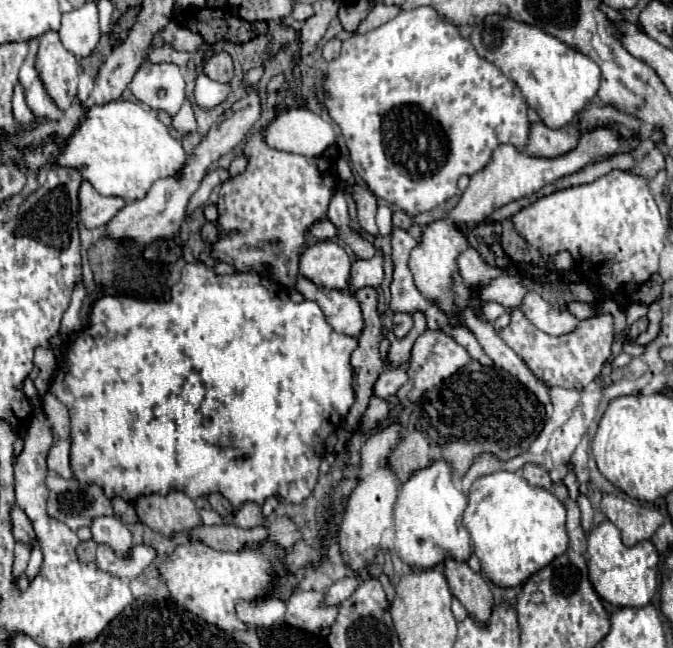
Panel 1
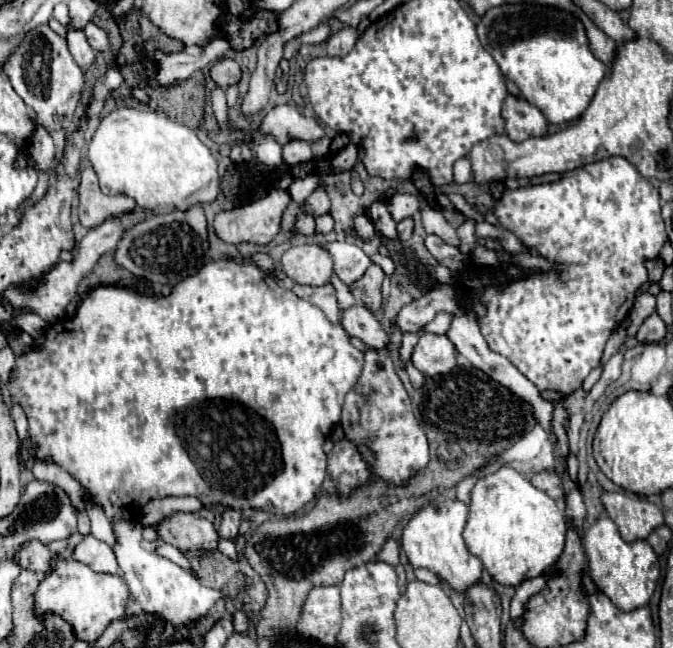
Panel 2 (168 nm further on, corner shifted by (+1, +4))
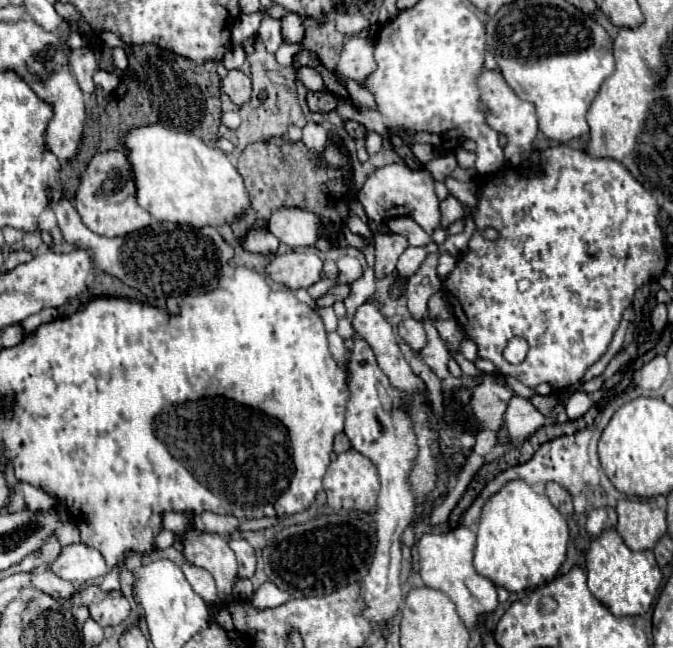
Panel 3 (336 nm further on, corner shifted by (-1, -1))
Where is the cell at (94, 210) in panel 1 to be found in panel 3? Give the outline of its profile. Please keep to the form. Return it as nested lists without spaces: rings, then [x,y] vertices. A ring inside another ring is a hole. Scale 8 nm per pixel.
[[[121,150],[95,154],[91,158],[75,194],[75,210],[79,212],[83,224],[99,236],[125,236],[151,224],[151,214],[143,210],[135,200],[133,176]]]

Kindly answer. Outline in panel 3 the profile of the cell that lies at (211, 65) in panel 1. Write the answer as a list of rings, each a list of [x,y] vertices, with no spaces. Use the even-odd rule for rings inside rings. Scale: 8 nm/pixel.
[[[229,70],[221,80],[221,92],[225,92],[237,106],[241,106],[251,98],[251,80],[241,70]]]

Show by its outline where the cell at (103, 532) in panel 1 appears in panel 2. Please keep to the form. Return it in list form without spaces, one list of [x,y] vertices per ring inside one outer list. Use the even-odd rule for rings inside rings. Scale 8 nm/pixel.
[[[127,521],[115,523],[115,537],[117,537],[115,557],[117,557],[119,569],[123,571],[121,575],[127,583],[129,593],[139,601],[139,605],[145,613],[157,615],[165,623],[171,623],[175,627],[189,625],[189,623],[203,619],[209,613],[209,609],[215,605],[215,601],[221,597],[221,593],[201,585],[193,575],[183,571],[173,561],[169,561],[157,553],[145,551],[139,545],[141,543],[141,529],[143,527],[137,523],[127,523]]]

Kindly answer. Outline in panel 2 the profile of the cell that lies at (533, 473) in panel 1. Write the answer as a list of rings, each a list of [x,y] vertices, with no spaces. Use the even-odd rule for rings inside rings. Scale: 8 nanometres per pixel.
[[[543,471],[543,473],[537,473],[533,479],[531,479],[531,483],[537,487],[537,489],[541,489],[541,491],[545,491],[549,497],[553,497],[555,501],[557,499],[563,499],[563,485],[561,485],[561,477],[555,473],[555,471]]]

